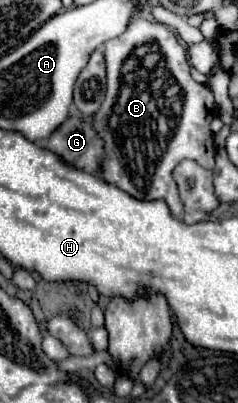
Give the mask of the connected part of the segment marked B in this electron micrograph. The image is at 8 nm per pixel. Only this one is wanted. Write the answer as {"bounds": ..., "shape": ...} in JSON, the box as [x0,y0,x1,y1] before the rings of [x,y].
{"bounds":[95,16,217,218],"shape":[[[133,16],[127,30],[105,42],[105,66],[107,66],[107,96],[95,114],[95,130],[105,140],[105,160],[101,178],[137,200],[165,200],[171,216],[183,218],[183,204],[177,194],[177,184],[171,170],[183,158],[205,158],[205,166],[215,164],[215,144],[211,134],[211,120],[217,116],[213,92],[207,84],[199,84],[191,78],[191,66],[187,64],[187,50],[179,44],[175,32],[155,20]]]}

